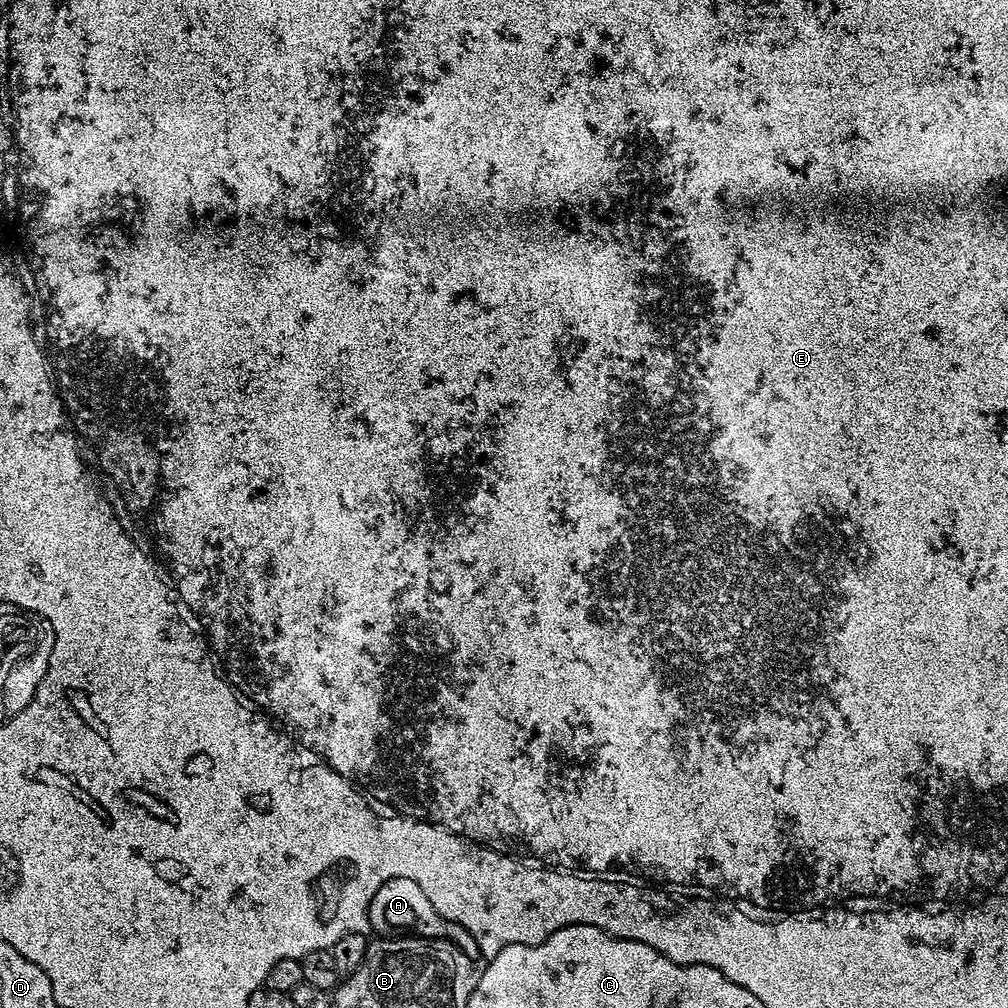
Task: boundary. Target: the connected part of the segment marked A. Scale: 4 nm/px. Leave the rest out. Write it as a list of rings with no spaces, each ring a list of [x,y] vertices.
[[[408,878],[391,879],[390,882],[384,883],[379,887],[378,893],[371,900],[370,910],[368,911],[369,927],[382,936],[390,936],[393,934],[402,934],[404,930],[408,930],[415,937],[424,937],[428,940],[438,940],[447,932],[447,941],[457,948],[463,950],[470,962],[478,960],[481,955],[478,950],[478,944],[474,938],[462,926],[457,923],[447,923],[434,910],[434,906],[430,905],[429,898],[419,889],[416,882]]]

